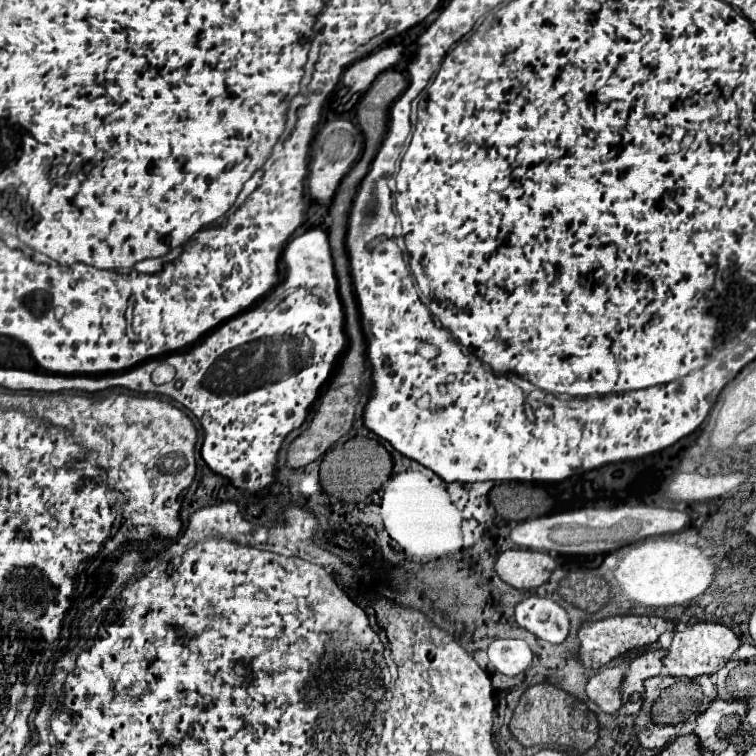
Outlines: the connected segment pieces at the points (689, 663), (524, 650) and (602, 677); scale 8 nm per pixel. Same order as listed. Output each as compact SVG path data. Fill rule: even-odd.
M696 623L686 631L676 631L672 645L668 647L666 657L662 659L666 675L672 677L688 677L694 679L698 675L712 675L724 667L724 663L734 655L740 647L740 639L732 629L720 623Z
M494 639L488 647L488 659L502 675L520 675L532 663L532 651L522 639Z
M604 667L604 669L596 671L586 683L588 699L594 701L600 707L600 711L616 713L622 705L620 693L618 693L622 677L624 677L624 673L618 667Z

